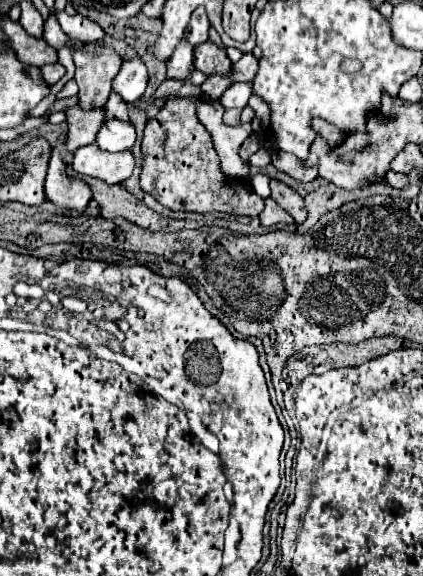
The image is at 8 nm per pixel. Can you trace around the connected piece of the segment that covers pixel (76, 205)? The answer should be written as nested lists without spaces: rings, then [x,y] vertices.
[[[59,139],[52,146],[46,182],[44,182],[46,200],[56,204],[58,208],[84,212],[84,208],[88,206],[88,202],[92,198],[92,192],[90,192],[90,188],[84,182],[68,178],[65,164],[60,156],[62,142],[62,139]]]

